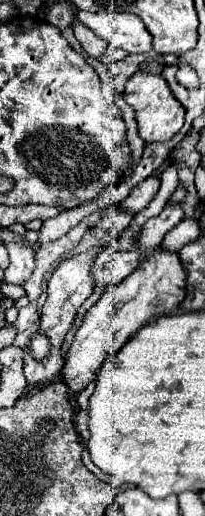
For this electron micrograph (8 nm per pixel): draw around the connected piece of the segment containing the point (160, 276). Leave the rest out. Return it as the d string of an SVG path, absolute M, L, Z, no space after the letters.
M161 248L153 250L145 264L141 264L131 276L127 276L117 286L111 286L101 300L85 314L81 328L75 334L75 340L67 352L65 364L61 368L61 378L67 386L67 396L75 398L83 392L89 382L95 378L97 368L103 360L115 354L125 342L143 328L151 318L171 314L171 310L181 306L185 298L185 268L181 266L179 254L163 252Z

